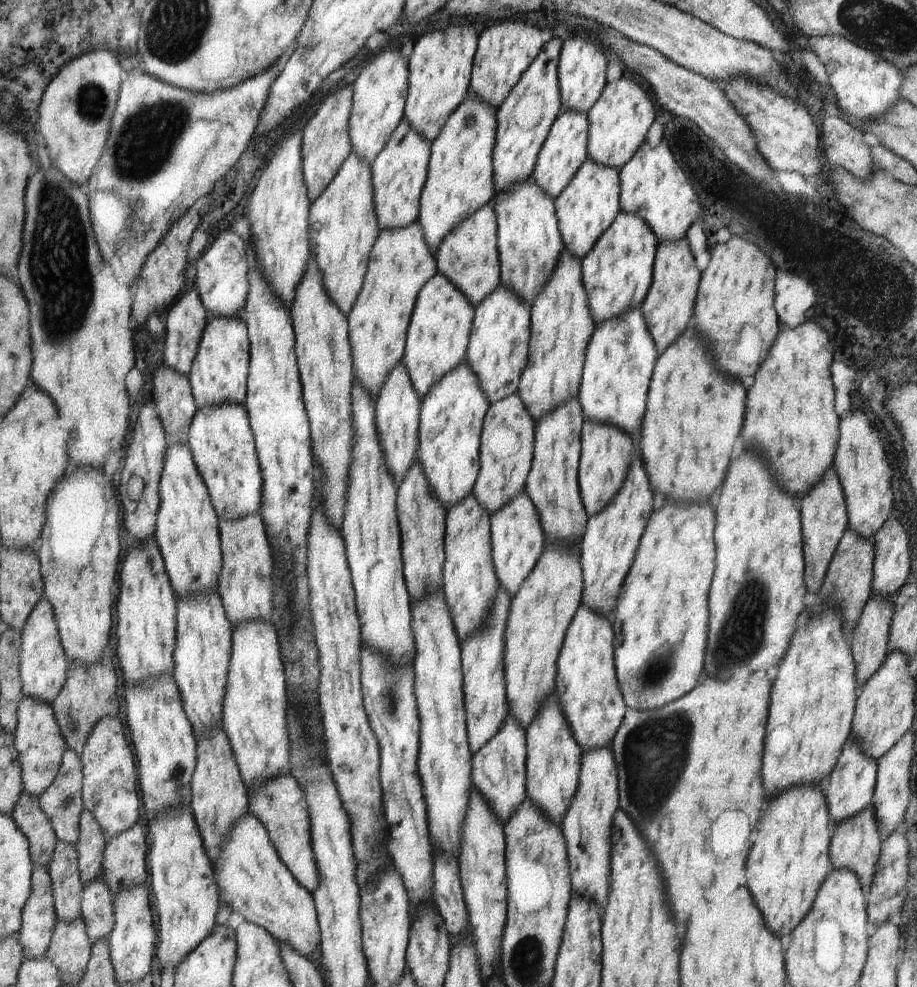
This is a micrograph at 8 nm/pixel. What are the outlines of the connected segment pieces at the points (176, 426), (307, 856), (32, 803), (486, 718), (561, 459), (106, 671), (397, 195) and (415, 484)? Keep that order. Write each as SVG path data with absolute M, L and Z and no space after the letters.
M163 363L155 372L153 402L171 443L188 443L198 406L189 377Z
M293 774L280 775L253 793L249 802L250 811L266 826L282 861L294 877L314 894L320 885L320 870L312 846L310 808L300 782Z
M24 792L11 817L30 842L34 866L49 866L54 860L59 840L50 818L40 805L40 798Z
M502 586L491 609L490 617L479 632L464 642L462 665L464 670L464 691L466 694L467 730L470 749L477 754L493 740L506 724L508 700L506 693L506 634L508 618L511 615L512 597Z
M571 399L553 413L549 413L537 422L534 462L527 479L526 493L534 502L539 513L543 530L546 534L546 544L558 543L563 547L571 547L576 541L582 544L586 536L590 520L582 499L578 472L582 460L582 430L584 427L584 414L579 399Z
M106 658L97 665L71 667L66 685L53 704L62 735L68 748L73 749L80 757L94 732L95 725L105 717L117 718L119 712L119 678L113 666L105 664Z
M404 118L390 138L390 144L372 164L375 214L381 232L402 229L418 220L422 192L428 179L432 144L415 132Z
M418 460L398 488L398 519L402 531L403 572L413 605L425 601L426 597L432 593L444 590L446 516L448 512L434 497L430 486L420 460Z

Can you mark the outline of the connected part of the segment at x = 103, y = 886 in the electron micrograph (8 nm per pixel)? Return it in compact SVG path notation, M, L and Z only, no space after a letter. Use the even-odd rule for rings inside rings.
M102 878L92 882L84 890L81 918L86 922L87 934L93 946L97 941L109 938L114 932L114 895Z

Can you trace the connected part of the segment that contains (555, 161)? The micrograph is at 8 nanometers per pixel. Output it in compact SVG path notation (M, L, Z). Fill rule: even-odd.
M566 111L561 113L550 130L546 144L538 158L538 164L534 168L534 182L543 189L552 199L555 199L571 184L575 175L588 159L588 132L589 113L578 111Z

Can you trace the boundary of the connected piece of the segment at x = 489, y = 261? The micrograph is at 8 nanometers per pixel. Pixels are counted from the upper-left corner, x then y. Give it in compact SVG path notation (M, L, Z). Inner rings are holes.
M491 204L463 221L440 245L438 256L439 274L446 276L475 307L481 305L502 282L502 262L498 249L498 214Z

